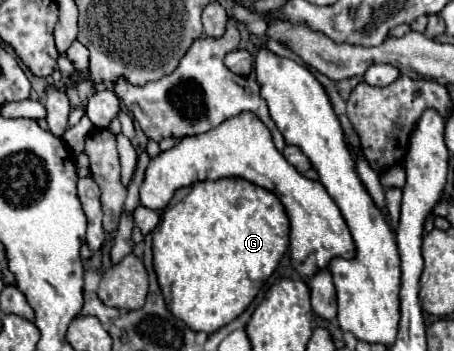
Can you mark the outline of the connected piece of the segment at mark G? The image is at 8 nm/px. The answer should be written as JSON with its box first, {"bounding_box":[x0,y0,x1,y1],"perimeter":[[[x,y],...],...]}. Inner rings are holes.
{"bounding_box":[152,178,290,334],"perimeter":[[[220,178],[196,182],[180,188],[166,210],[162,212],[158,228],[152,232],[154,270],[168,310],[184,320],[194,332],[212,334],[238,318],[254,296],[260,292],[268,276],[276,270],[290,240],[290,220],[282,200],[244,178]]]}

